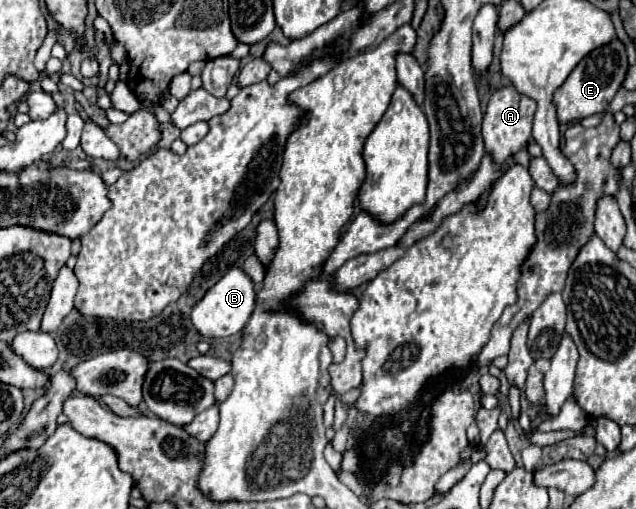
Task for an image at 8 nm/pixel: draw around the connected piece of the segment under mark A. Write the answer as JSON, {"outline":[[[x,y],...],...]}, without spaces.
{"outline":[[[505,86],[491,96],[483,118],[483,142],[485,154],[493,154],[493,162],[497,162],[497,166],[501,166],[513,152],[521,150],[531,140],[531,122],[535,108],[537,104],[533,102],[533,98],[519,94],[513,86]]]}

